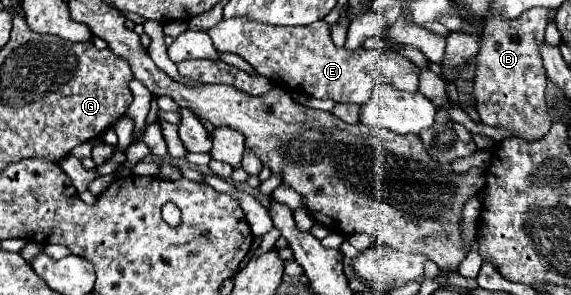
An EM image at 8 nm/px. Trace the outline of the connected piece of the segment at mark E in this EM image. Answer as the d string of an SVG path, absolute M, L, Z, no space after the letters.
M228 18L212 26L208 36L218 52L238 54L274 84L282 88L288 86L290 92L298 90L312 98L364 104L370 98L372 88L380 82L390 82L394 88L406 92L418 90L418 72L410 60L398 52L386 54L382 50L366 48L336 48L330 36L330 25L324 20L306 26L279 26L260 24L250 18Z

